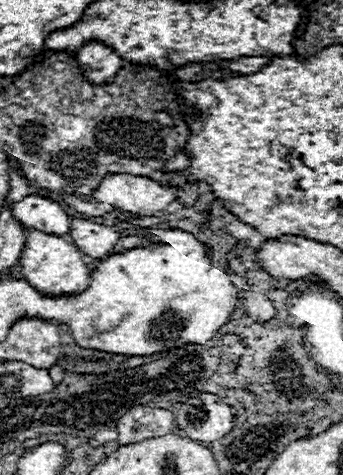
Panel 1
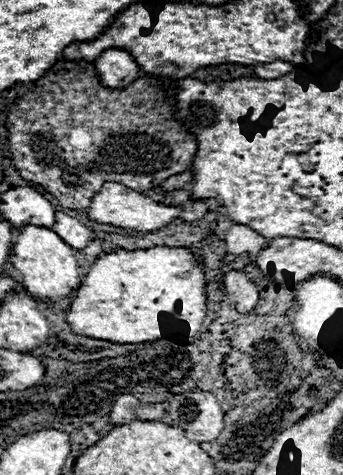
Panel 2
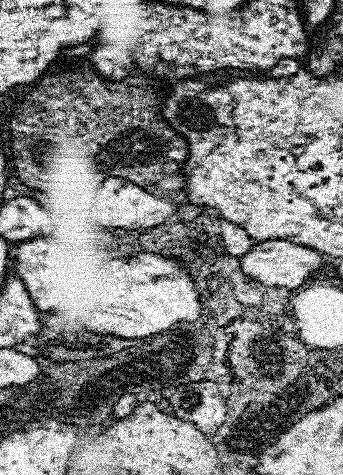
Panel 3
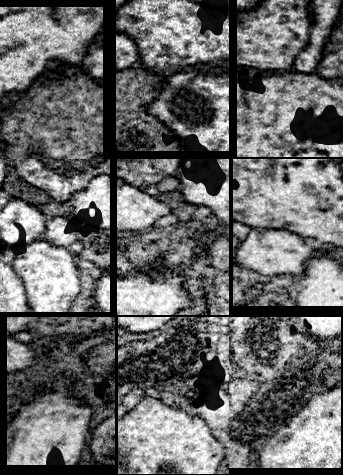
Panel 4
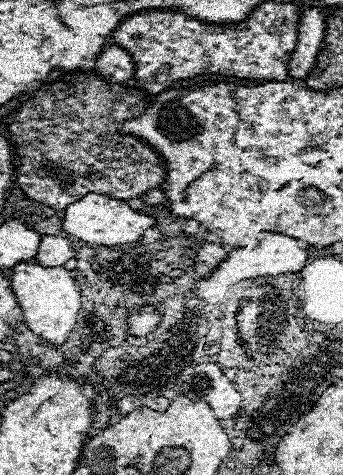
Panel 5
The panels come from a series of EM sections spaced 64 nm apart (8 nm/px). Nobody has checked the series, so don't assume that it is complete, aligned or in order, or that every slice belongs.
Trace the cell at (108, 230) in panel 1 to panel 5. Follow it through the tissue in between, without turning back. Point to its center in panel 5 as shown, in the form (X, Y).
(54, 252)

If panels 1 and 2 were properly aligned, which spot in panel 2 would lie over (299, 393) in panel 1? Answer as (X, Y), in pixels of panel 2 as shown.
(286, 383)

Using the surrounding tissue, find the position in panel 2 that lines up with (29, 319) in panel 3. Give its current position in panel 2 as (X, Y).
(30, 317)

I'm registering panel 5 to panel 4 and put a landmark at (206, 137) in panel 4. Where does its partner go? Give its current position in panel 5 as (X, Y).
(199, 153)

